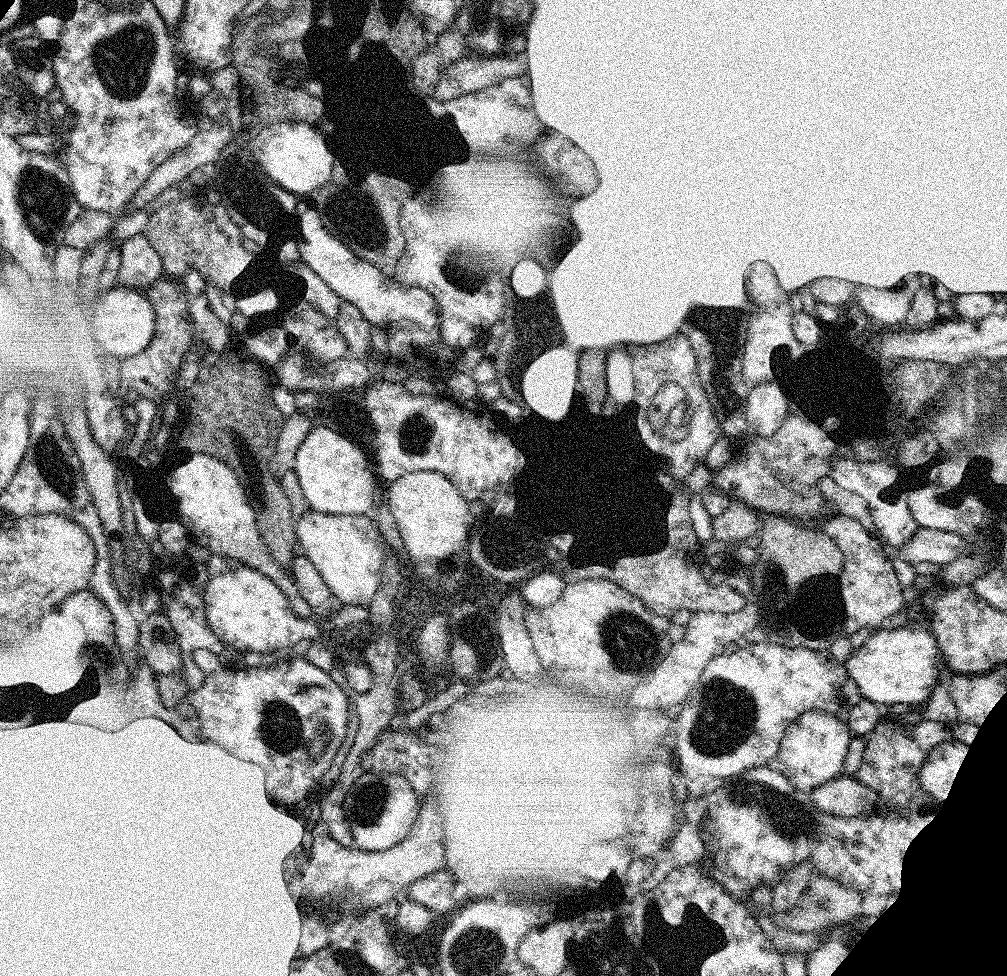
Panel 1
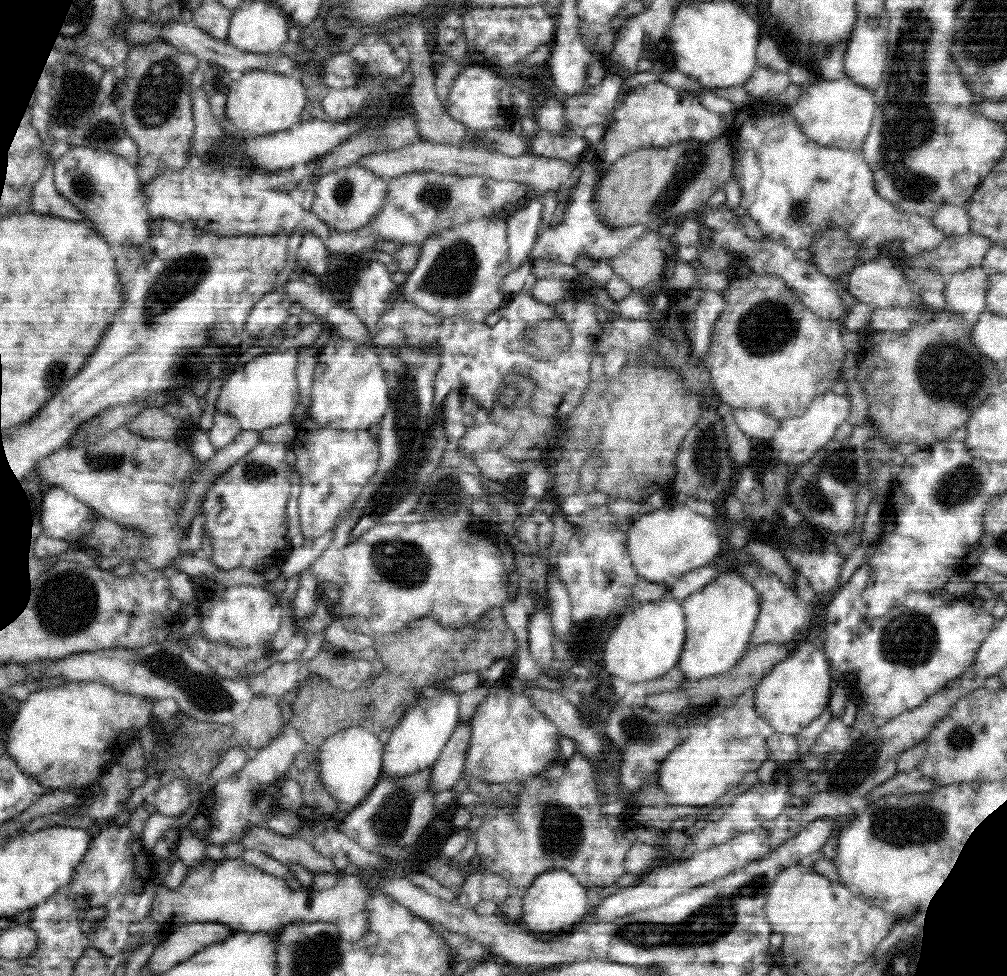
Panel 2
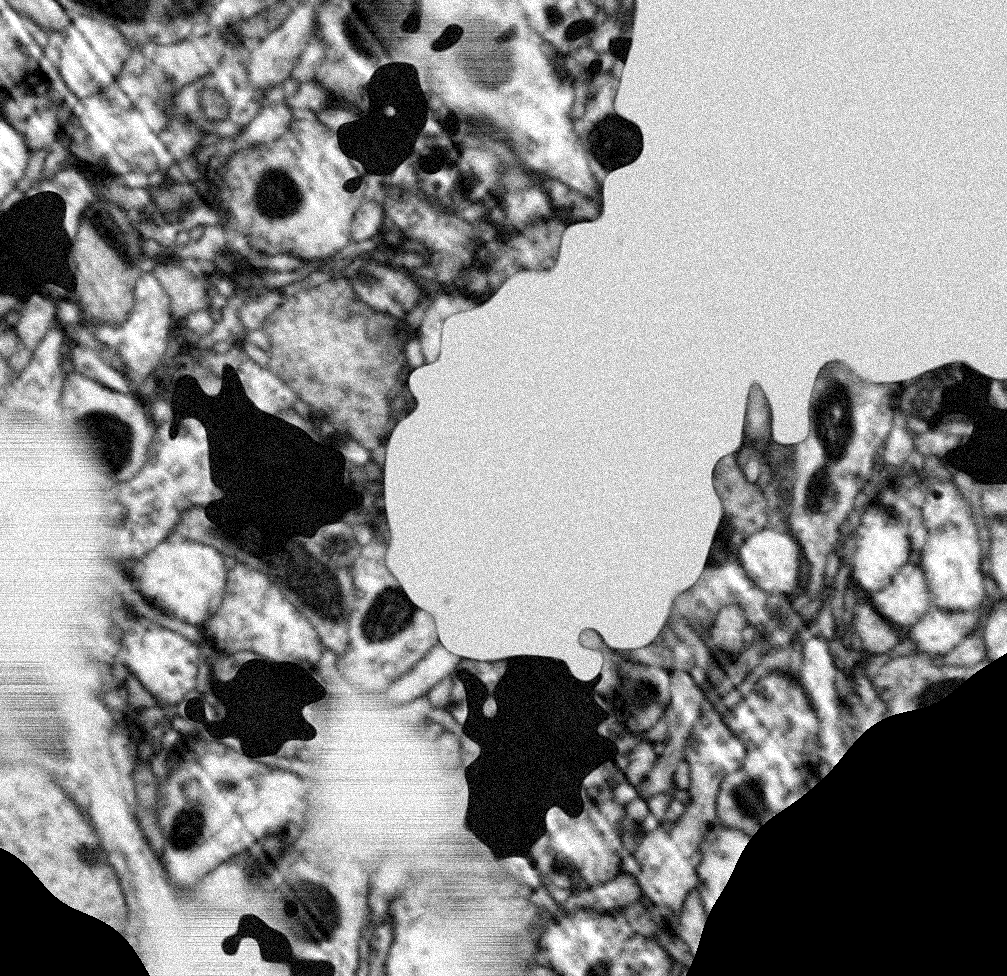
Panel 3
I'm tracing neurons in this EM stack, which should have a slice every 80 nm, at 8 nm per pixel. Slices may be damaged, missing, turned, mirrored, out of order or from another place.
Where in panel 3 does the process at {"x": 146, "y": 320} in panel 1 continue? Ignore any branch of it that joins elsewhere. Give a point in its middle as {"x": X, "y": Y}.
{"x": 771, "y": 559}

